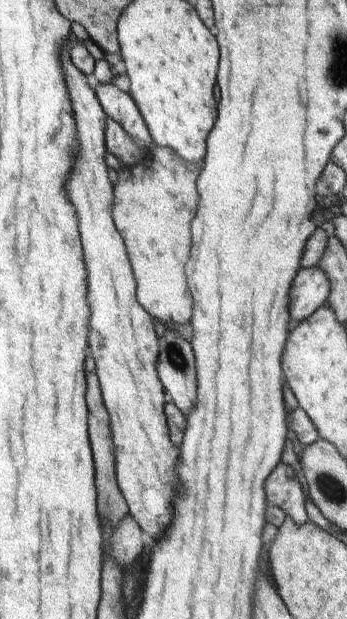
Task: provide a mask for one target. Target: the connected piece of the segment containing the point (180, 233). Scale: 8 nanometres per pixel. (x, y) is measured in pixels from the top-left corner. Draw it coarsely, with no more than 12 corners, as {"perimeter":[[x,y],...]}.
{"perimeter":[[197,164],[123,166],[113,186],[139,306],[187,324]]}

